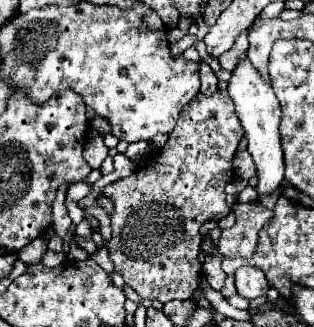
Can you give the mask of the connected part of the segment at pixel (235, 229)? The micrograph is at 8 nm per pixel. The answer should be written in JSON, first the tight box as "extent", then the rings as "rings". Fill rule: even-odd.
{"extent":[218,202,272,258],"rings":[[[260,202],[236,204],[236,224],[228,230],[222,230],[218,252],[228,258],[250,258],[258,246],[258,232],[272,218],[272,210],[264,208]]]}

